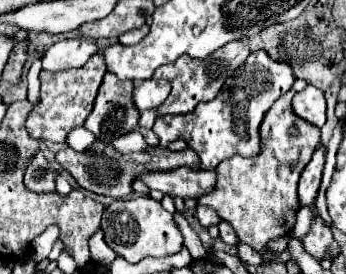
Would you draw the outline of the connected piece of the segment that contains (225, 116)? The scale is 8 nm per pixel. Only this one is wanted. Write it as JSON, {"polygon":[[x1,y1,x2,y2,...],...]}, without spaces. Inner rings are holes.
{"polygon":[[255,51,247,57,247,61,243,63,241,71,237,75,233,75,229,79,229,85,225,83,223,87,227,91,221,91,213,101,209,103,201,103,193,113,186,115,165,115,159,117,153,125,153,131,159,135,161,139,161,147,167,147,171,141,177,139,185,139,187,145,199,155,199,167,195,169,215,169,223,159,229,159,233,155,241,155,241,157,255,157,259,153,259,125,265,117,265,113,271,109,271,105,293,87,295,75,291,65,287,63,279,63,273,61,265,51]]}

